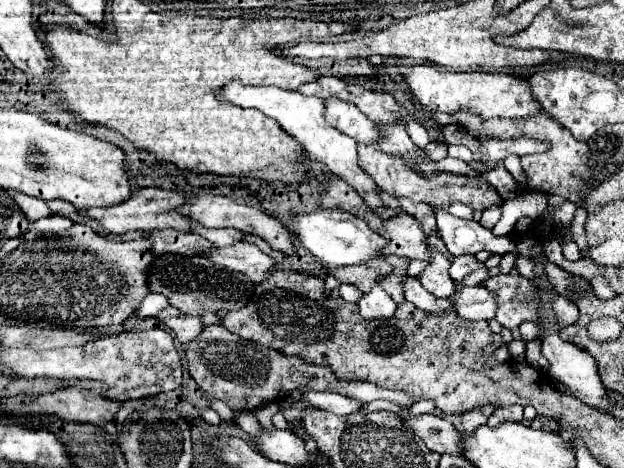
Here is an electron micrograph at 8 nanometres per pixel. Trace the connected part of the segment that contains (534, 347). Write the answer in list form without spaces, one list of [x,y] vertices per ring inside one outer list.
[[[532,341],[526,345],[526,361],[530,365],[536,365],[536,369],[544,369],[548,371],[548,361],[542,357],[542,351],[540,351],[540,341]]]

